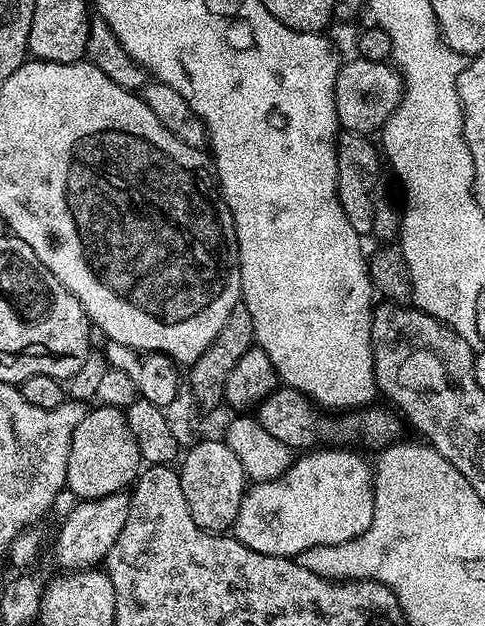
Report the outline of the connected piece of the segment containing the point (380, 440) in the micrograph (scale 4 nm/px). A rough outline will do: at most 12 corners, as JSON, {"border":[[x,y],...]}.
{"border":[[287,385],[256,405],[255,419],[290,448],[318,443],[384,448],[402,419],[377,404],[317,418]]}

